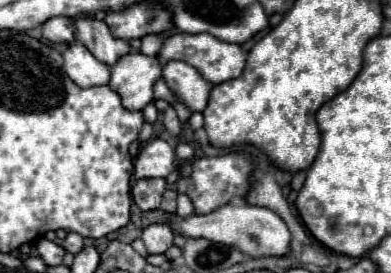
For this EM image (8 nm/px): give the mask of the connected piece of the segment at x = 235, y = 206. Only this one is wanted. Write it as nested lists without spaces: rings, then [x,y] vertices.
[[[232,201],[226,203],[222,207],[218,207],[216,211],[208,213],[208,215],[188,215],[188,217],[180,217],[176,213],[168,215],[166,225],[174,231],[180,233],[182,237],[194,237],[194,239],[208,239],[214,243],[222,243],[228,247],[238,247],[238,251],[242,251],[244,255],[288,255],[290,253],[290,243],[292,243],[292,235],[284,223],[284,219],[274,213],[268,207],[258,207],[258,205],[248,205],[244,201]]]

